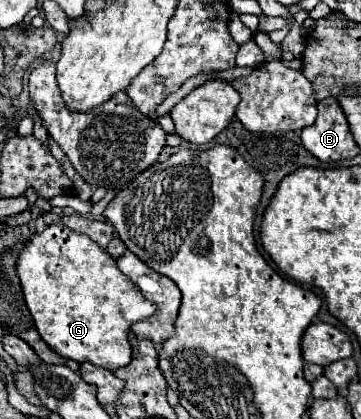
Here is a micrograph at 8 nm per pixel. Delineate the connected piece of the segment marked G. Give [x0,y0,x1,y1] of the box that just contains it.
[16,224,156,370]

